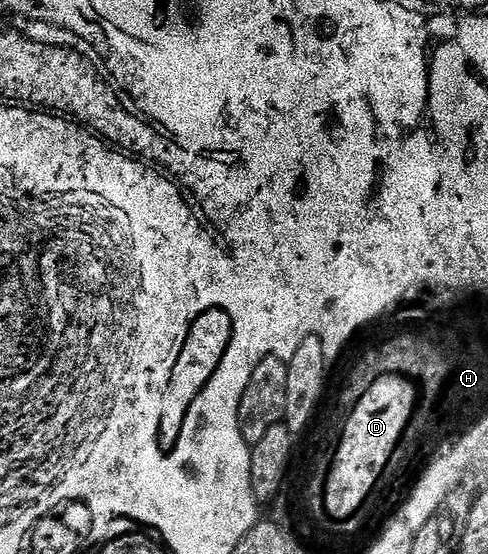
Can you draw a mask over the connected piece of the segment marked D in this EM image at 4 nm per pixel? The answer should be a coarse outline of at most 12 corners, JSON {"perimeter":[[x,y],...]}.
{"perimeter":[[397,378],[365,394],[337,454],[329,510],[369,495],[409,418]]}

